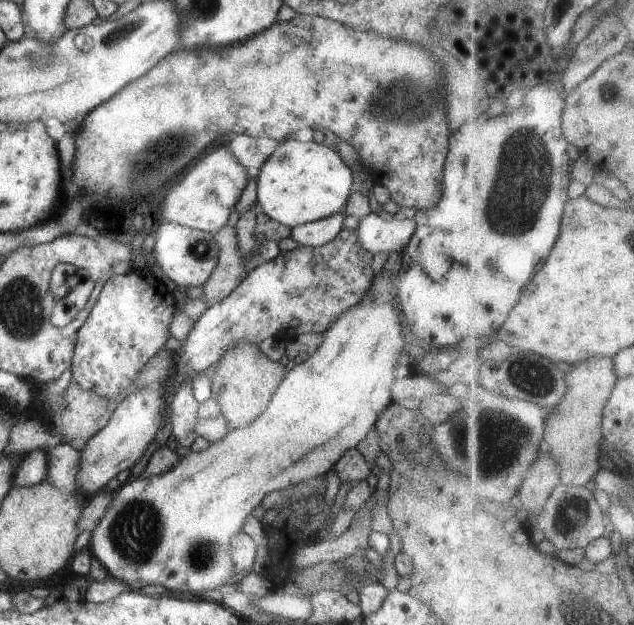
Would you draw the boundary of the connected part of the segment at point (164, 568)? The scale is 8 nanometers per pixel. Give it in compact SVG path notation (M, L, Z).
M380 273L376 276L372 280L372 284L370 284L370 288L368 288L368 292L364 296L364 300L360 300L360 304L356 304L356 307L352 306L352 308L348 308L348 312L342 312L330 324L330 328L323 333L324 340L318 346L318 350L310 355L308 360L303 364L298 364L292 370L284 372L284 378L278 384L278 388L276 388L274 394L272 394L270 404L268 404L266 410L254 422L250 422L244 428L229 430L228 434L222 440L214 444L211 443L205 450L190 450L187 455L180 457L178 464L172 470L168 470L164 474L148 476L148 478L134 477L129 482L122 484L121 488L115 492L114 500L108 506L106 514L102 516L98 525L91 532L92 538L90 538L89 545L86 548L93 559L98 560L104 566L110 579L117 579L128 586L132 585L132 582L140 582L140 584L146 585L161 585L169 592L174 592L178 595L198 594L200 596L200 594L205 594L208 590L220 588L220 586L226 584L226 581L235 575L234 570L236 570L236 566L234 566L234 560L232 560L231 556L232 540L242 532L244 522L251 516L251 512L263 502L264 497L273 491L289 488L292 484L299 484L309 479L328 474L328 472L334 469L336 462L348 450L357 447L364 438L367 438L370 430L375 429L374 424L376 424L378 416L393 403L390 386L396 380L394 368L396 368L398 360L406 356L406 351L410 347L402 340L402 328L399 327L402 317L398 315L401 313L398 304L396 304L398 284L400 284L398 275L388 276L386 274L384 276L384 274Z

